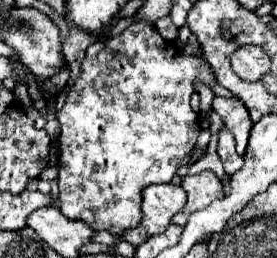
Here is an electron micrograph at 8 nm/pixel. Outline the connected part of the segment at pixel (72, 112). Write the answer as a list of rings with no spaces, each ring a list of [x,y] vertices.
[[[148,22],[132,24],[120,36],[88,46],[82,60],[82,72],[76,84],[68,90],[62,110],[56,114],[60,122],[60,212],[66,218],[82,220],[92,230],[106,230],[114,236],[122,236],[126,230],[138,226],[142,220],[142,190],[148,184],[170,182],[180,160],[198,140],[201,131],[199,115],[190,108],[194,80],[210,82],[216,78],[204,60],[184,56],[176,44],[168,44]]]

